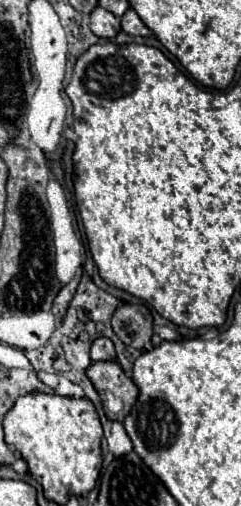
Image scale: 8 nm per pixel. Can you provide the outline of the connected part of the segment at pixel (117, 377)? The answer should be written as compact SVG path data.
M99 361L87 369L87 377L99 391L106 416L113 421L123 421L137 401L137 385L123 373L115 361Z

